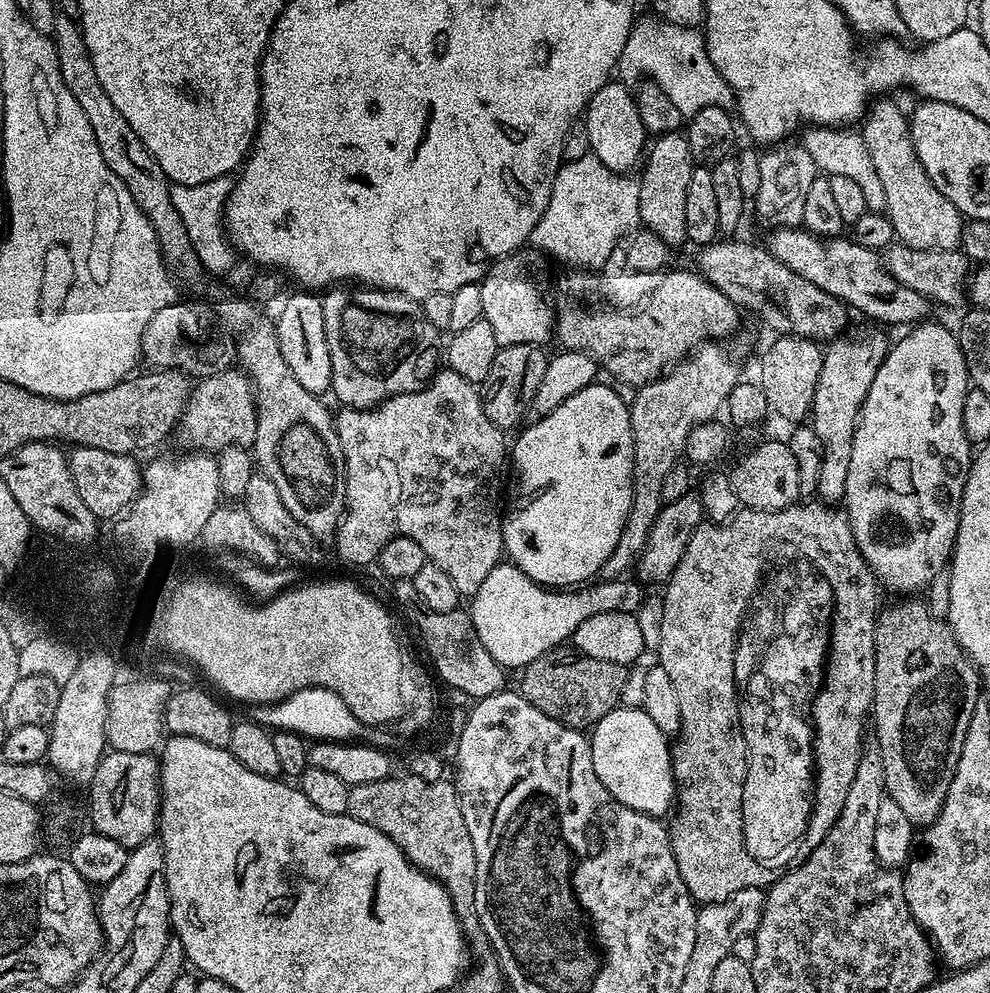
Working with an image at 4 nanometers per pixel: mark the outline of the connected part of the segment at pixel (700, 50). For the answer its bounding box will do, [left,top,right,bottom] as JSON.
[616,14,735,118]

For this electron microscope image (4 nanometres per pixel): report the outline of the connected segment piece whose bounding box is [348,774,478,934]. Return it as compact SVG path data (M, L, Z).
M393 774L378 782L362 782L353 784L348 789L348 812L356 819L382 830L386 838L390 838L404 851L404 857L421 872L428 873L450 894L456 915L463 921L465 933L475 933L477 921L473 919L474 890L476 889L476 855L474 842L464 825L460 798L456 795L456 785L451 779L423 780L421 776Z

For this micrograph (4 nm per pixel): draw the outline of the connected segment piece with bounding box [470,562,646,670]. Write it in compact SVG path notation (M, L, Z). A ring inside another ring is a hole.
M501 562L494 566L494 570L490 570L490 574L486 574L482 586L478 586L476 593L470 597L472 625L482 646L486 646L486 650L490 650L490 658L494 658L494 662L498 662L505 670L511 670L511 668L522 670L527 664L534 662L534 658L571 641L574 630L578 630L578 626L582 626L582 622L586 622L586 618L594 618L594 614L606 614L607 612L635 614L639 612L646 596L645 593L640 593L641 585L635 579L632 579L633 581L628 579L601 579L600 584L592 582L587 586L577 587L575 590L553 590L543 584L534 583L515 564Z

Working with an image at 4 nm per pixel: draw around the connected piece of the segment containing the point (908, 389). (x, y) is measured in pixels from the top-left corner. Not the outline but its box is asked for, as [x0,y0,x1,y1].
[842,322,974,594]

